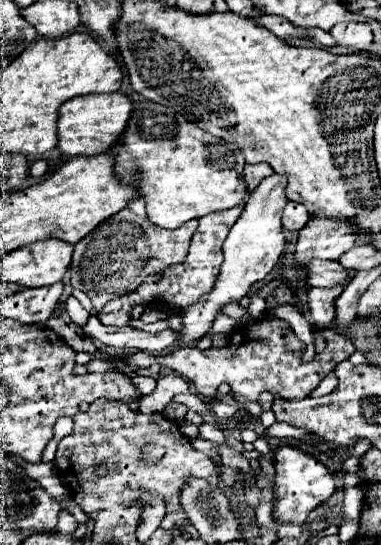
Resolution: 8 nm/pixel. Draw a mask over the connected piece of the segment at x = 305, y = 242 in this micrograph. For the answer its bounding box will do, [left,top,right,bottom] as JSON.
[296,218,358,270]

